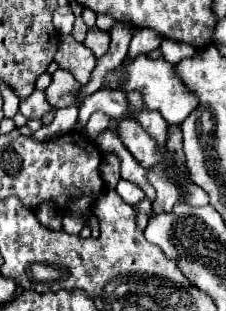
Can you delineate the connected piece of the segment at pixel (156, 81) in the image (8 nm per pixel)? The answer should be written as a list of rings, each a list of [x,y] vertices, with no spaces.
[[[146,55],[136,57],[136,61],[128,65],[128,85],[124,85],[120,91],[140,91],[144,95],[144,103],[152,111],[158,111],[168,125],[180,125],[198,107],[198,97],[180,81],[180,77],[174,73],[174,65],[164,59],[148,59]]]

